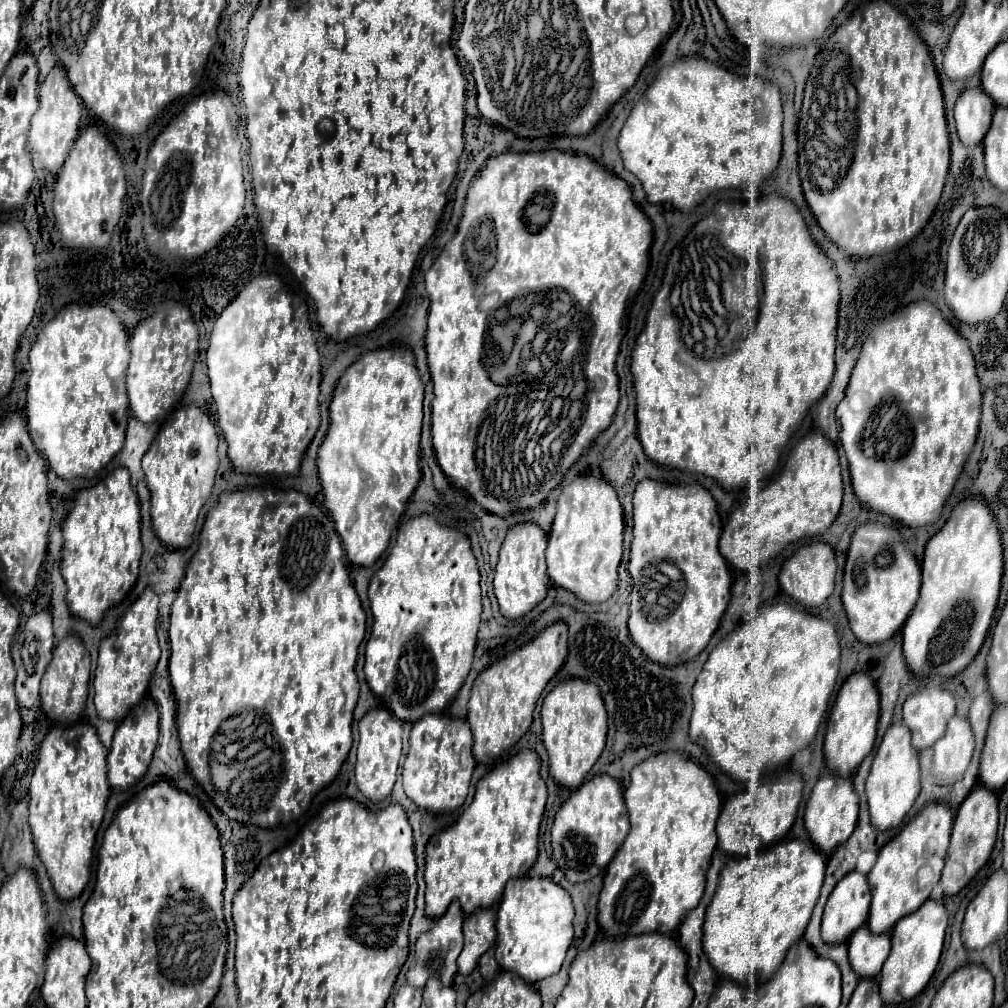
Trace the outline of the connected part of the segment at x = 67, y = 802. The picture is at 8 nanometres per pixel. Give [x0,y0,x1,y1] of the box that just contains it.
[30,722,110,900]

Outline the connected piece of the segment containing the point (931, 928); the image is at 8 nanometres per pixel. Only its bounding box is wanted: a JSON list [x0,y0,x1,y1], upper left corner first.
[880,900,948,1006]

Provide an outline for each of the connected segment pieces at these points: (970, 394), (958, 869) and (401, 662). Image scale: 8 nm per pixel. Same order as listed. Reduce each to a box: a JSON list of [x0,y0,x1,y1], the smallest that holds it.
[[836,302,982,526],[940,786,998,898],[364,514,482,722]]

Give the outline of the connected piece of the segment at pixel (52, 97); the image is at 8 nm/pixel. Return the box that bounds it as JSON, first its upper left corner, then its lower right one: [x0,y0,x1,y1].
[28,66,84,174]

